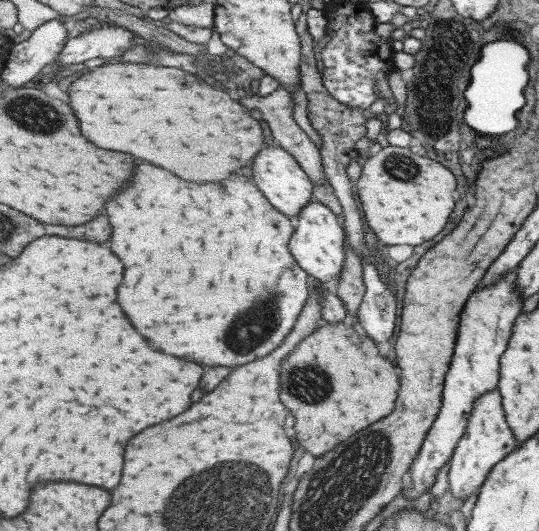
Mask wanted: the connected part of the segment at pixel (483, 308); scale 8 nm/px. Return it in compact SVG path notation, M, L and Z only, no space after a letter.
M511 270L507 274L501 274L501 278L495 284L489 284L485 288L476 287L459 314L452 355L443 380L439 413L431 424L419 453L409 465L405 485L402 487L403 496L409 502L430 490L435 482L437 470L451 459L457 442L465 433L473 402L487 390L497 388L499 358L507 348L511 328L520 314L522 305L519 292L515 292L515 277L515 270Z

